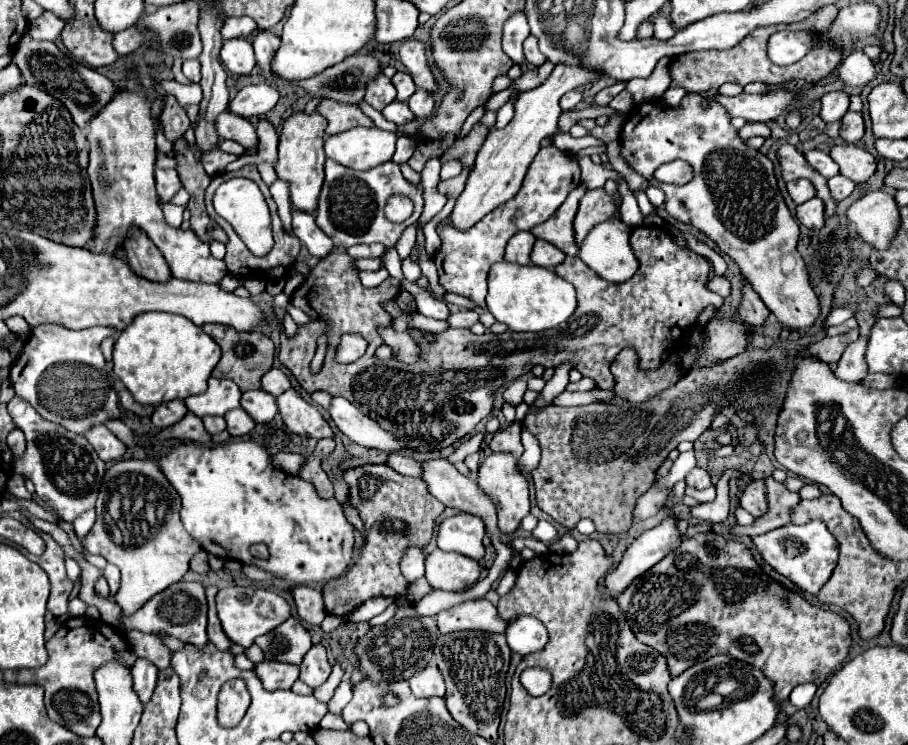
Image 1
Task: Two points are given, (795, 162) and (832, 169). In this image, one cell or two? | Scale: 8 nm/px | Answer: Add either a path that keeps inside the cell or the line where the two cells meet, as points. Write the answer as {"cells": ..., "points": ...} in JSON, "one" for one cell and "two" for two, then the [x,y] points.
{"cells":"two","points":[[804,152],[804,156],[810,163],[810,166],[827,179]]}

